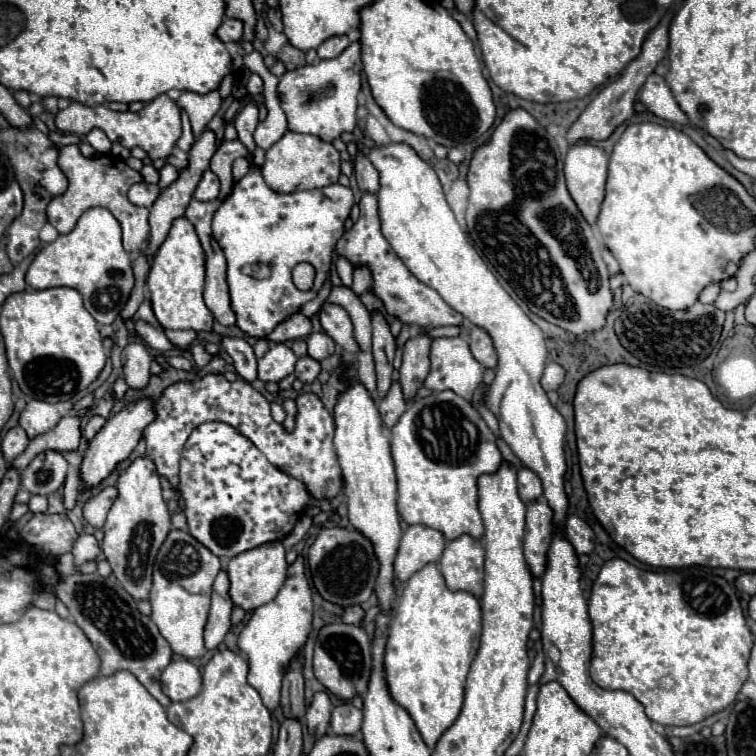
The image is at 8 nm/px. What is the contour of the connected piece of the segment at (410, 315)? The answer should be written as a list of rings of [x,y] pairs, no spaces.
[[[365,193],[359,201],[359,221],[353,223],[349,231],[343,233],[343,237],[337,243],[335,253],[339,257],[345,257],[353,267],[367,267],[373,277],[373,293],[381,299],[387,313],[395,319],[399,319],[403,325],[415,325],[419,329],[427,327],[441,327],[441,325],[461,325],[463,317],[451,309],[441,295],[431,289],[429,285],[421,283],[405,265],[403,261],[393,253],[387,239],[381,235],[381,219],[379,219],[379,207],[377,197],[371,193]]]

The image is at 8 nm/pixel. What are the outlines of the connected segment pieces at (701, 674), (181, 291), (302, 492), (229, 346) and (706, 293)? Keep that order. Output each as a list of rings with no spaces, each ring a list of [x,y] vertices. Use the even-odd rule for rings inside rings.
[[[611,559],[601,567],[593,583],[591,599],[589,599],[589,617],[593,629],[591,679],[603,689],[621,689],[631,693],[645,707],[645,715],[655,723],[661,723],[661,725],[699,723],[711,717],[713,713],[727,709],[735,701],[741,685],[747,681],[747,659],[753,647],[753,635],[745,623],[735,587],[707,567],[693,567],[693,569],[681,569],[681,571],[647,571],[647,569],[637,569],[635,565],[629,565],[623,559]]]
[[[179,217],[173,221],[169,237],[153,257],[153,265],[147,275],[147,287],[151,307],[163,329],[191,329],[211,331],[213,315],[203,303],[203,281],[205,281],[205,253],[195,233],[195,227]]]
[[[203,423],[187,439],[181,453],[181,497],[185,501],[185,515],[189,533],[217,557],[237,557],[269,541],[285,539],[295,523],[303,517],[311,501],[303,481],[273,467],[265,455],[233,427],[225,423]]]
[[[225,337],[221,345],[233,357],[235,371],[249,383],[257,381],[257,359],[253,355],[253,347],[245,339],[229,339],[229,337]]]
[[[719,283],[707,285],[707,287],[701,291],[699,301],[701,301],[701,303],[715,303],[717,297],[719,297],[719,293],[721,293],[721,285],[719,285]]]

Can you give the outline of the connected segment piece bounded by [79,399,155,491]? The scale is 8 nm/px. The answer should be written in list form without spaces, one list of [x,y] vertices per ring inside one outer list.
[[[139,399],[139,401],[131,403],[129,407],[125,407],[123,411],[111,415],[107,419],[107,423],[103,425],[103,429],[93,437],[93,441],[89,441],[87,451],[83,455],[83,461],[81,461],[81,467],[79,467],[79,481],[81,481],[83,489],[89,491],[89,489],[97,487],[105,477],[109,477],[111,471],[131,455],[131,451],[137,447],[137,443],[143,435],[143,429],[153,419],[155,419],[153,403],[147,401],[147,399]]]

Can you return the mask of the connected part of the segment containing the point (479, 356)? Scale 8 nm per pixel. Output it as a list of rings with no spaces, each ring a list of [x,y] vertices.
[[[475,325],[469,327],[469,345],[471,345],[473,357],[483,367],[487,367],[487,369],[495,369],[497,367],[497,355],[495,355],[495,349],[493,349],[493,341],[483,329],[479,329]]]

